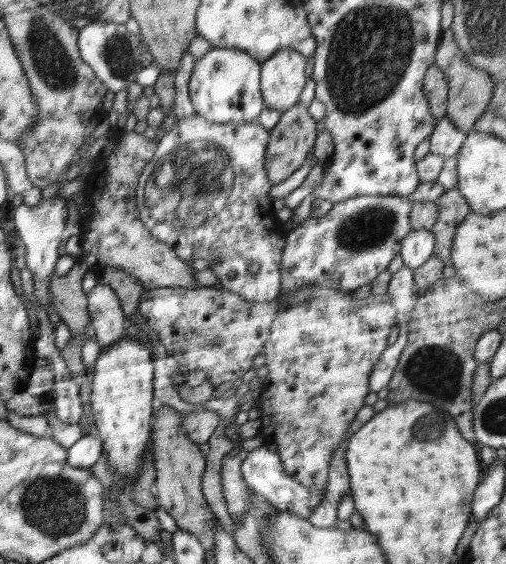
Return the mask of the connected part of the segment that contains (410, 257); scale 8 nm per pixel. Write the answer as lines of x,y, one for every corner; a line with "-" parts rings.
411,230
401,245
403,266
415,270
434,255
435,237
430,230

